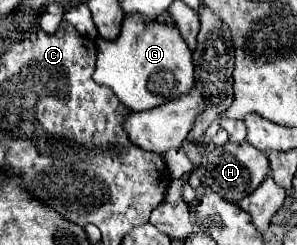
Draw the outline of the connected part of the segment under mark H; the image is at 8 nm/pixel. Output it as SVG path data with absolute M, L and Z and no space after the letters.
M226 142L224 146L216 146L206 152L204 170L206 170L204 174L206 184L216 194L226 198L228 202L238 202L240 198L252 194L252 190L256 190L264 182L264 178L270 172L270 162L268 156L262 150L256 150L250 142L242 142L242 144Z

